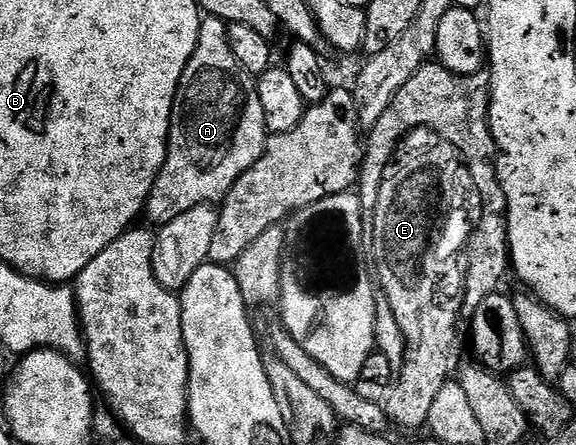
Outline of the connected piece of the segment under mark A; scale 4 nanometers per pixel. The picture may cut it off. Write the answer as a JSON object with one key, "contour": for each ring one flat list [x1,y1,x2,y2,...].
{"contour":[[203,17,196,52,192,60,188,60,182,85,178,87,176,113,170,127,170,147,150,198,146,201,145,217,150,217,157,224,165,224,176,220,176,216,184,216,184,212,192,212,192,208,197,206,221,203,232,184,236,184,236,180,240,180,240,176,244,176,244,172,260,160,267,137,264,104,260,104,255,75,249,74,240,60,236,60,230,47,227,23,219,18]]}

